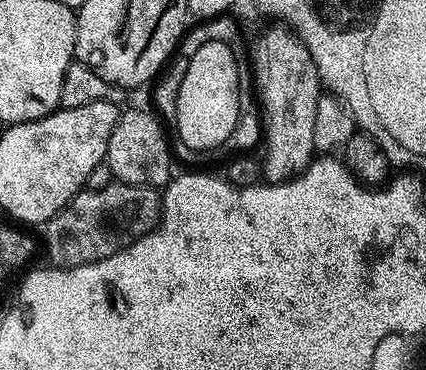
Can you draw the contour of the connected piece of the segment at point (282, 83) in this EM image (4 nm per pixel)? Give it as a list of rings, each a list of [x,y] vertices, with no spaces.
[[[291,29],[272,30],[251,51],[254,90],[262,119],[262,174],[269,183],[287,182],[303,174],[313,161],[314,108],[322,93],[312,56]]]

